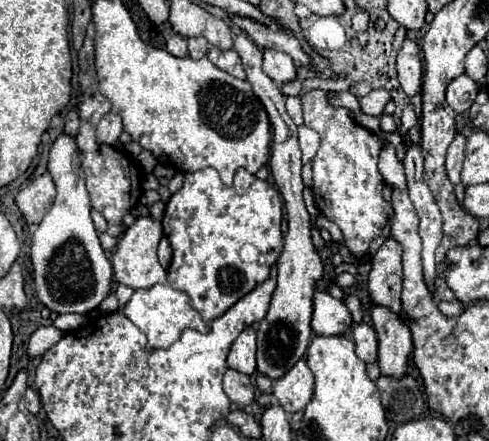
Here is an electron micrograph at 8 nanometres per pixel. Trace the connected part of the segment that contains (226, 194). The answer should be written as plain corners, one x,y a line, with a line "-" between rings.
215,168
185,174
183,188
171,196
161,220
163,234
169,238
173,250
167,276
173,288
181,288
181,292
189,296
191,306
201,314
205,322
225,314
235,302
239,302
255,286
263,284
269,278
269,270
283,250
281,208
283,204
279,192
265,180
259,180
257,176
249,174
245,168
239,168
235,172
233,186
225,186

